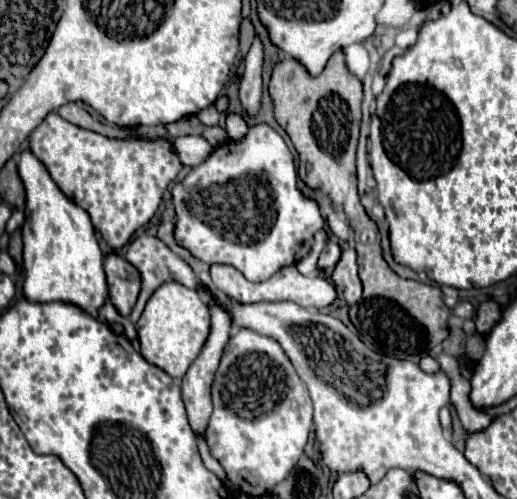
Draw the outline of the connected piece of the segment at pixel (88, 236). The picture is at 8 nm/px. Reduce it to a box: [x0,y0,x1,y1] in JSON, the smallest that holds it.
[17,150,107,316]

